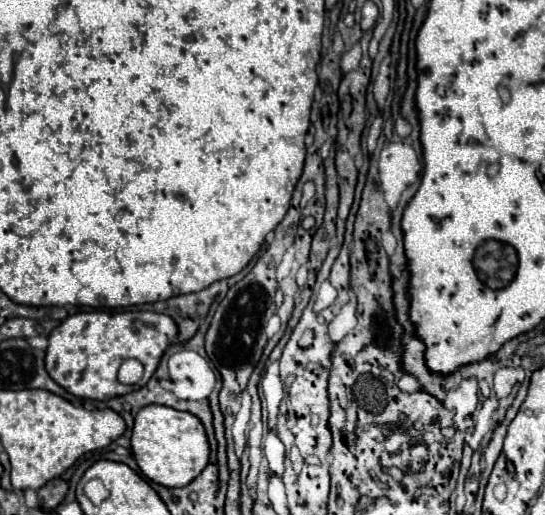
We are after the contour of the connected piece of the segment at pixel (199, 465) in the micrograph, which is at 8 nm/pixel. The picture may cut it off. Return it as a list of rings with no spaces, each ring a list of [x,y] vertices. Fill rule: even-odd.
[[[147,405],[135,415],[131,451],[141,473],[163,487],[185,487],[209,461],[209,441],[201,421],[191,413],[165,405]]]

